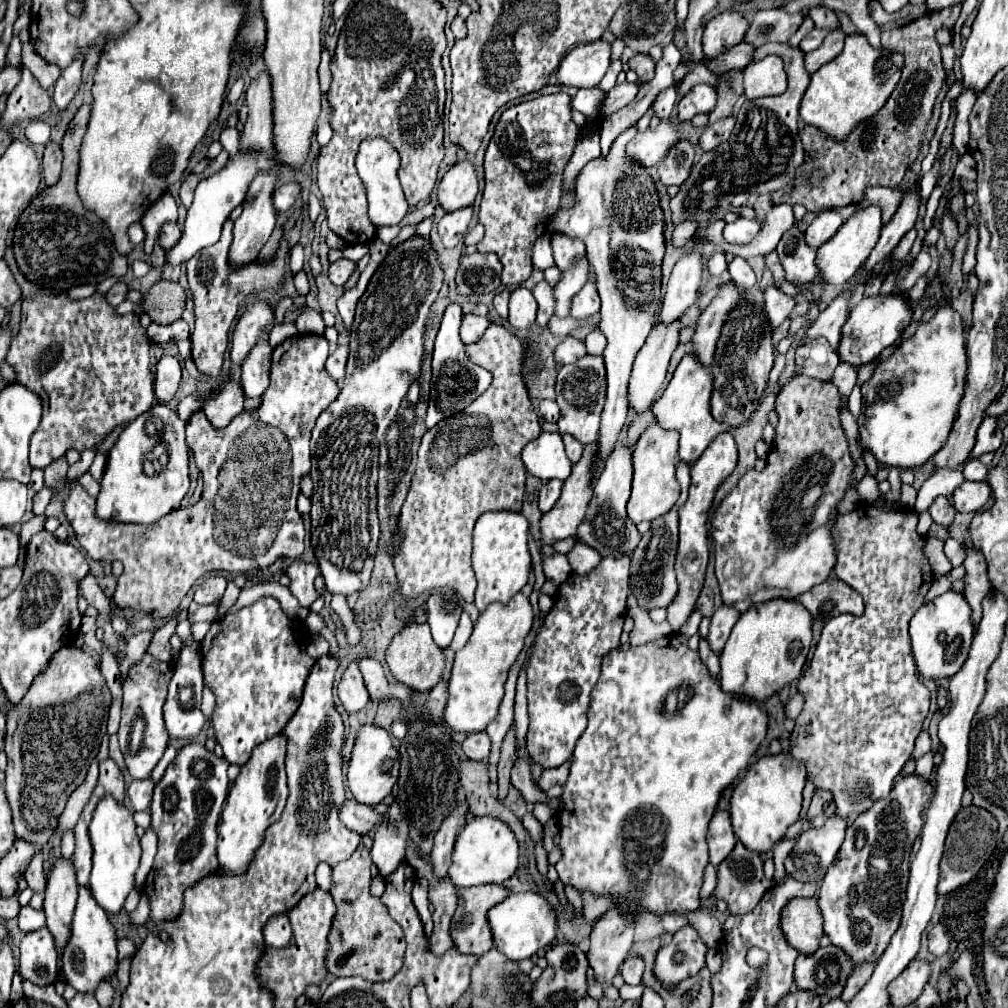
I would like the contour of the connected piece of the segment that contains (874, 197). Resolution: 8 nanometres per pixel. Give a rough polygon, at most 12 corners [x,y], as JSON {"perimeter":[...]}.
{"perimeter":[[869,188],[859,206],[879,204],[883,222],[895,216],[903,194],[899,188]]}

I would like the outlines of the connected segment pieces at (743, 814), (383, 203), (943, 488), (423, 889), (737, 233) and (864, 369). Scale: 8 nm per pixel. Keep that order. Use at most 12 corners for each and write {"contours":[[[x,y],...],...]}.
{"contours":[[[759,758],[731,796],[735,836],[767,852],[799,818],[807,768]],[[363,140],[355,165],[375,226],[397,226],[409,204],[396,149]],[[965,462],[956,468],[937,468],[918,490],[920,513],[937,496],[951,497],[965,479]],[[417,878],[413,904],[423,920],[426,936],[433,930],[427,880]],[[737,218],[727,224],[723,238],[729,244],[749,244],[761,230],[759,222]],[[879,358],[871,362],[871,364],[863,364],[859,368],[859,384],[867,382],[875,368],[879,366]]]}

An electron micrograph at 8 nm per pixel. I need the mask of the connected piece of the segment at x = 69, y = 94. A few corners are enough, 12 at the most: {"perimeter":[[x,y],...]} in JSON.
{"perimeter":[[79,58],[63,70],[55,84],[53,100],[65,110],[81,86]]}

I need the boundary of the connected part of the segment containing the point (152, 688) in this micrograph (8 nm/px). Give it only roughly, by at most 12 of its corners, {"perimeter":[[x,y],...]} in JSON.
{"perimeter":[[149,652],[123,682],[117,732],[127,770],[149,778],[169,736],[171,662]]}

